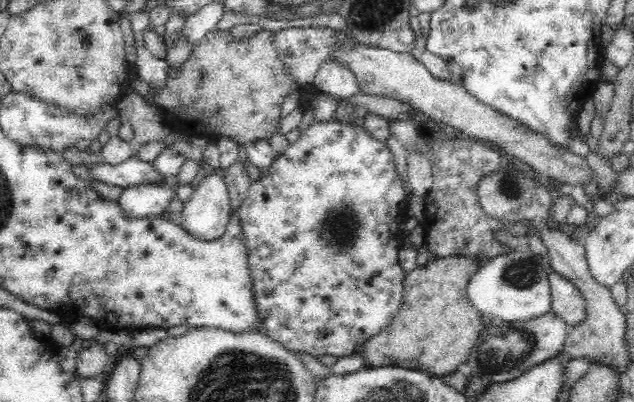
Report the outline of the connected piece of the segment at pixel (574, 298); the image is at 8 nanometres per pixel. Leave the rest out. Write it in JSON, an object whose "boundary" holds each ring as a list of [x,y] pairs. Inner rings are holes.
{"boundary":[[[554,270],[549,274],[551,286],[551,312],[562,317],[569,327],[574,327],[585,317],[584,299],[577,288]]]}

